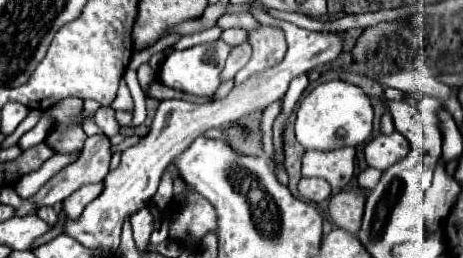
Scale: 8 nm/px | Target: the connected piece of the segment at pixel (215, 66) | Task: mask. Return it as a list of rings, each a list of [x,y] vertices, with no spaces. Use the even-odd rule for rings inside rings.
[[[216,40],[214,44],[200,44],[200,46],[192,46],[186,50],[174,50],[160,64],[158,80],[172,90],[180,90],[180,92],[186,92],[192,96],[200,96],[200,98],[212,96],[216,92],[216,88],[220,86],[218,76],[222,72],[222,64],[226,62],[228,52],[230,52],[230,46],[220,40]]]

